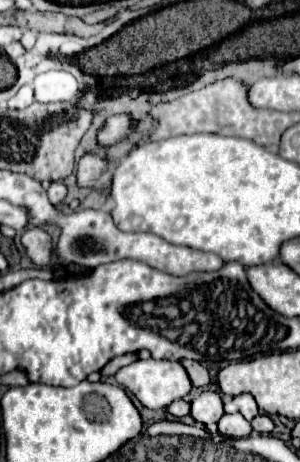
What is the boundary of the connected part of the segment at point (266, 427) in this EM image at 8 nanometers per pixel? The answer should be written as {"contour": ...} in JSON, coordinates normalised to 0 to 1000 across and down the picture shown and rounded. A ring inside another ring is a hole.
{"contour":[[[860,896],[840,909],[840,931],[860,935],[860,939],[900,939],[913,931],[913,913],[887,896]]]}

